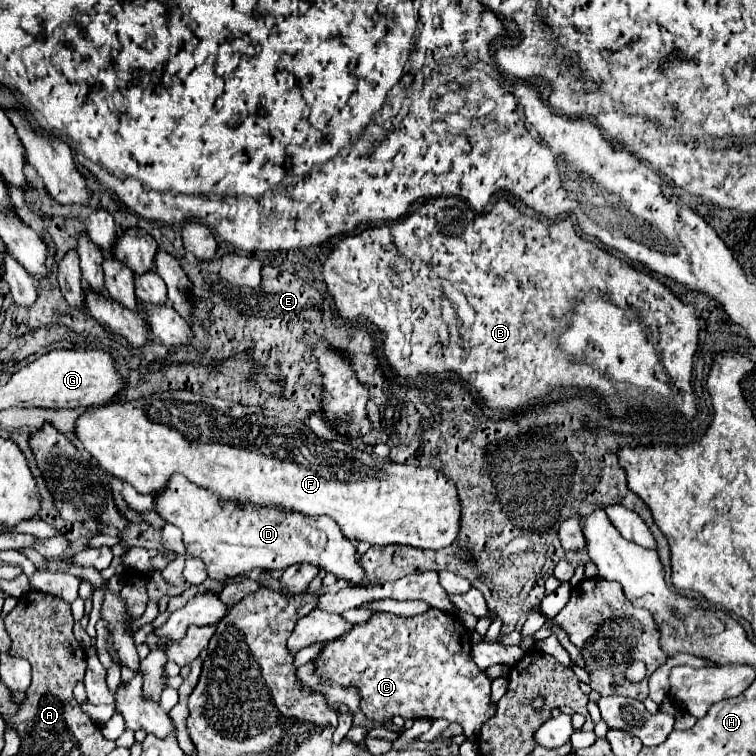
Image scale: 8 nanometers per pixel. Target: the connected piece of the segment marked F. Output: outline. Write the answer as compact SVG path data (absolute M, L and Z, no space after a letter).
M177 390L177 392L155 392L151 396L145 396L145 398L137 398L137 400L131 400L131 402L113 402L113 404L107 404L107 406L101 406L101 408L95 408L95 410L83 410L77 420L75 420L75 436L77 440L81 442L81 446L99 462L99 466L113 474L115 478L119 480L125 480L129 482L137 492L141 494L153 494L153 492L159 492L171 474L183 474L185 478L189 478L191 482L195 482L197 486L217 494L217 496L223 496L223 498L235 498L235 500L249 500L257 506L269 506L269 504L277 504L281 506L283 510L297 510L301 514L307 514L307 516L321 516L321 514L327 514L331 516L341 532L351 540L365 540L369 544L375 544L375 546L389 546L389 544L407 544L407 546L417 546L421 548L427 546L429 550L439 550L439 548L445 548L445 546L451 546L457 538L459 538L459 530L461 530L461 502L459 502L459 496L457 496L457 490L455 490L455 482L449 480L443 472L435 470L433 466L425 466L425 468L419 468L419 466L411 466L411 464L397 464L389 458L377 458L375 454L371 452L365 452L361 448L353 448L353 446L347 446L345 442L337 442L337 440L325 440L325 438L319 438L305 422L297 420L295 416L289 416L279 412L279 418L275 414L275 410L269 410L269 408L259 408L259 406L243 406L243 404L237 404L237 402L229 402L229 400L219 400L219 398L207 398L207 396L197 396L193 392L187 392L187 390Z

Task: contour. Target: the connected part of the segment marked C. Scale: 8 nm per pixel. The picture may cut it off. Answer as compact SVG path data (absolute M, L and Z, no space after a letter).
M429 610L421 616L401 618L387 612L377 612L367 624L353 626L353 630L337 640L329 642L315 658L317 674L333 680L341 686L355 686L361 692L361 710L369 720L387 722L393 716L401 718L445 718L463 726L467 738L477 738L481 726L495 716L495 704L491 702L491 678L485 670L479 670L471 658L471 636L461 624L459 616Z

